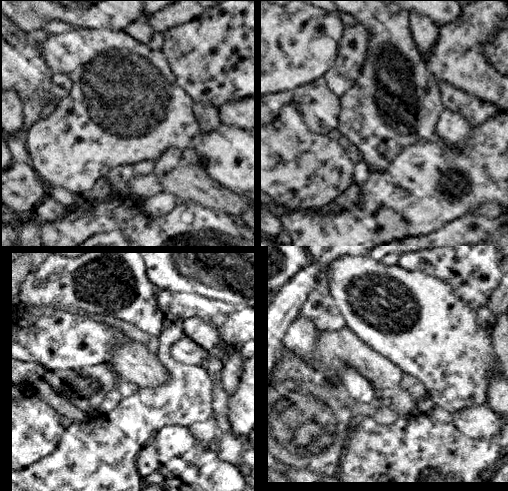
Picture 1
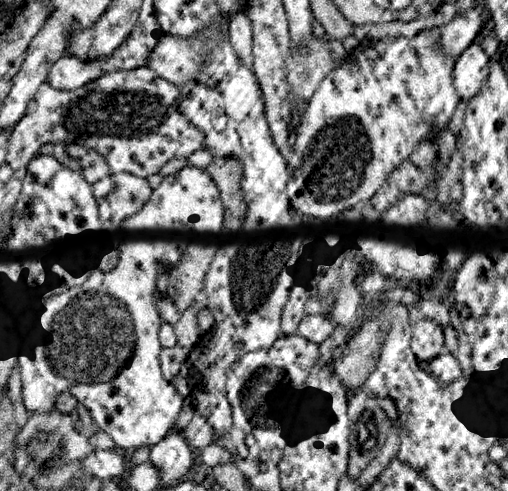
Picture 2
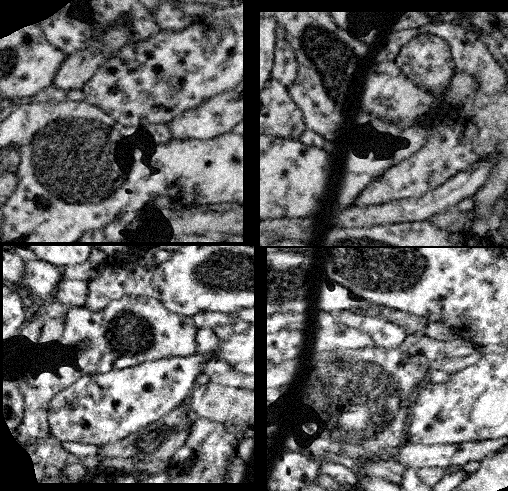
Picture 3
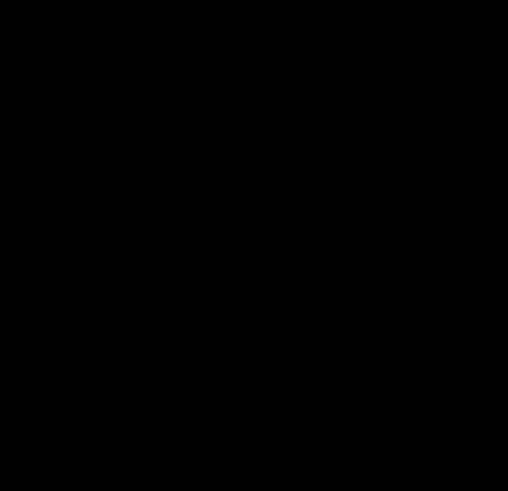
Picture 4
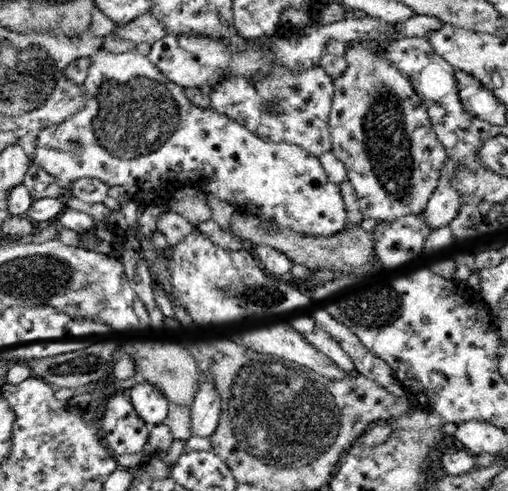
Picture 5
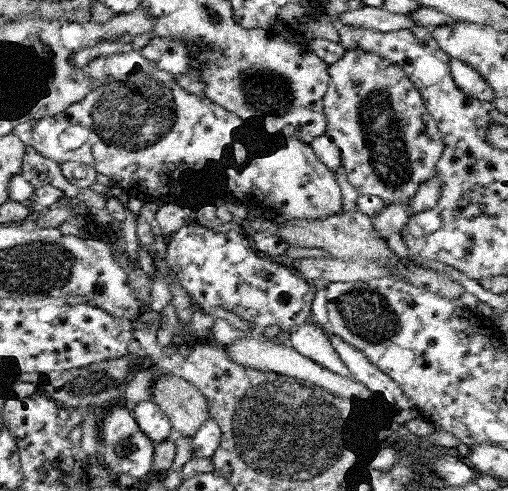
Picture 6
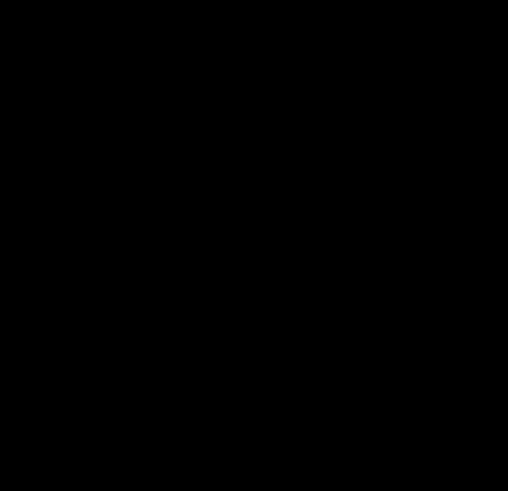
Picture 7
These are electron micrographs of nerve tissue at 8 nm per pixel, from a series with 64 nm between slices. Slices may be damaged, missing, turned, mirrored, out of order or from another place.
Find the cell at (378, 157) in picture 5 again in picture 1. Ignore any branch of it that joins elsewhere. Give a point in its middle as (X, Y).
(395, 103)

